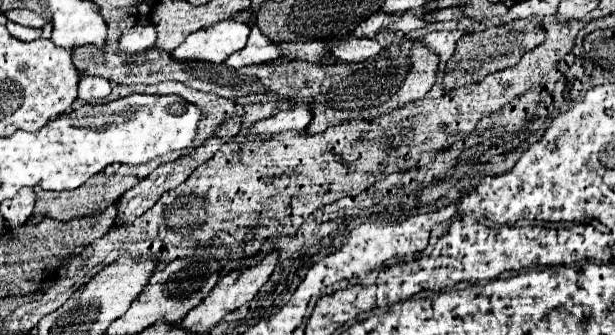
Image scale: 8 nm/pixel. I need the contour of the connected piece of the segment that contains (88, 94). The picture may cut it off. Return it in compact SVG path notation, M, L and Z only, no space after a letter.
M102 77L80 79L80 83L78 83L78 97L84 99L86 103L92 99L106 97L106 95L110 95L110 91L112 91L112 81L106 81Z

